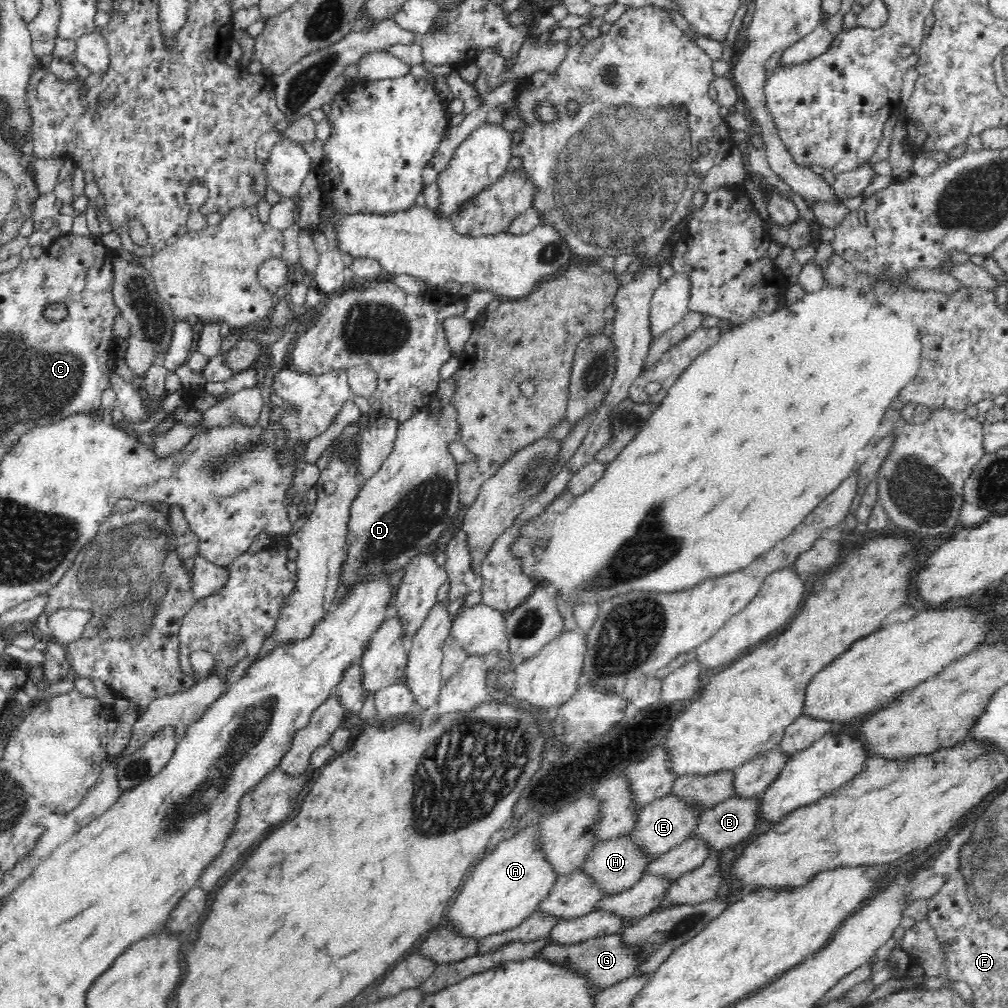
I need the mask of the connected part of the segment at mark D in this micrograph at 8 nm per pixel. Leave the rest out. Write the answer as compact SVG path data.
M451 379L440 382L436 392L440 401L438 416L425 409L404 422L398 421L393 452L372 478L362 481L362 488L351 502L346 521L343 546L346 558L339 566L334 606L358 584L379 578L380 574L390 576L427 551L458 514L456 461L448 450L450 443L460 440L456 412L447 400L452 389Z

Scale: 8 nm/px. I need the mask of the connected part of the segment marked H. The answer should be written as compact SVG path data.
M618 835L611 839L600 840L599 844L594 846L593 852L588 854L582 869L598 881L605 894L618 894L632 886L655 859L640 849L640 845L632 835Z

